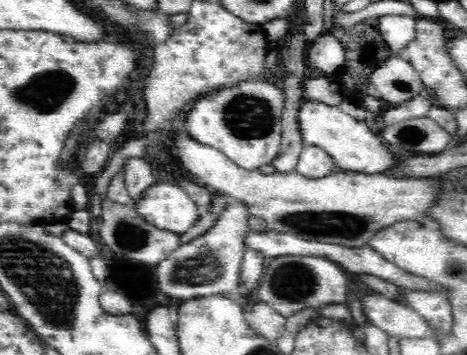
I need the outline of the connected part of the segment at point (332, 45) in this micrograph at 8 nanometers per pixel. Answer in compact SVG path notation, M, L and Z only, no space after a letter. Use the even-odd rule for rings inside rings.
M324 34L313 47L309 47L307 59L315 68L321 69L325 76L335 75L347 64L347 50L335 36Z

